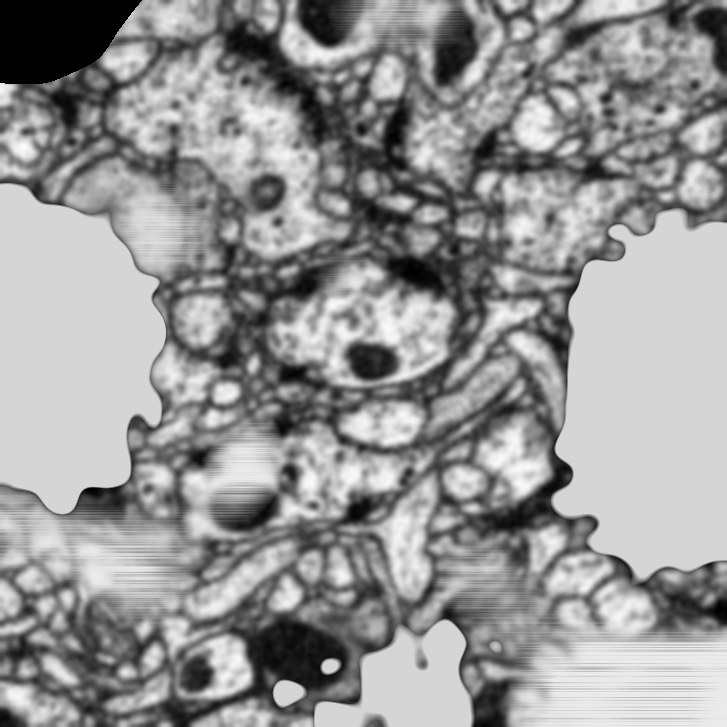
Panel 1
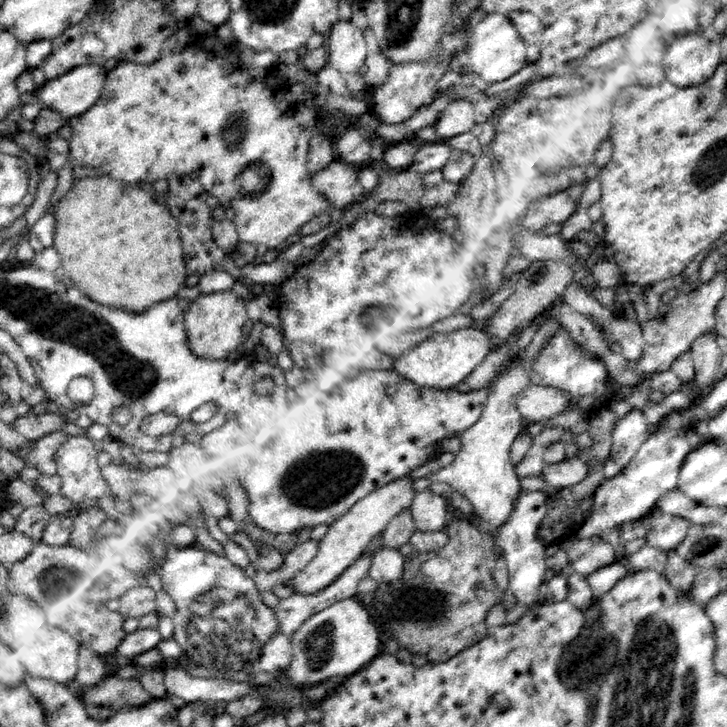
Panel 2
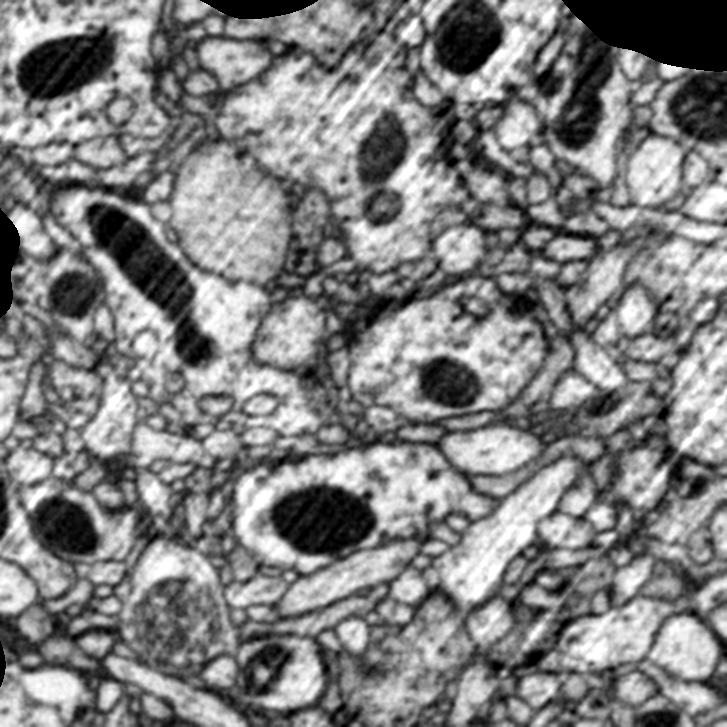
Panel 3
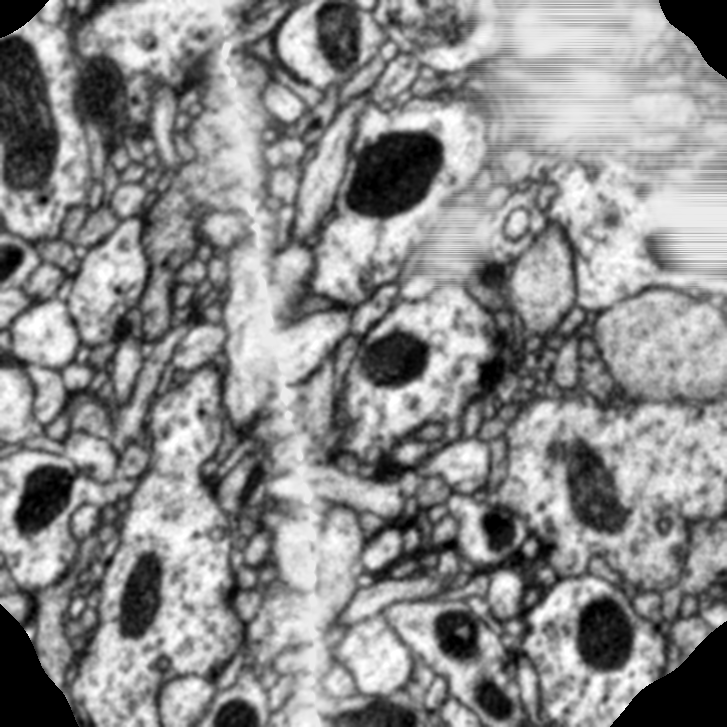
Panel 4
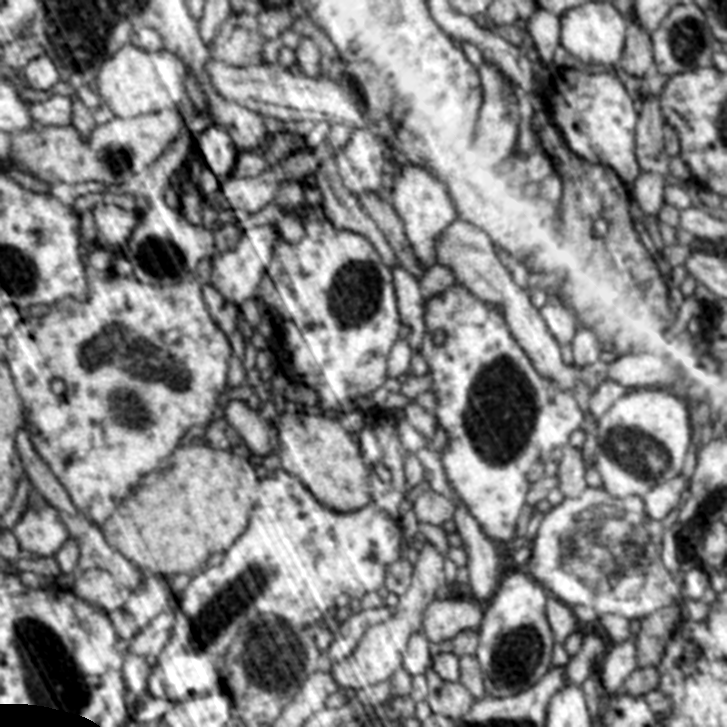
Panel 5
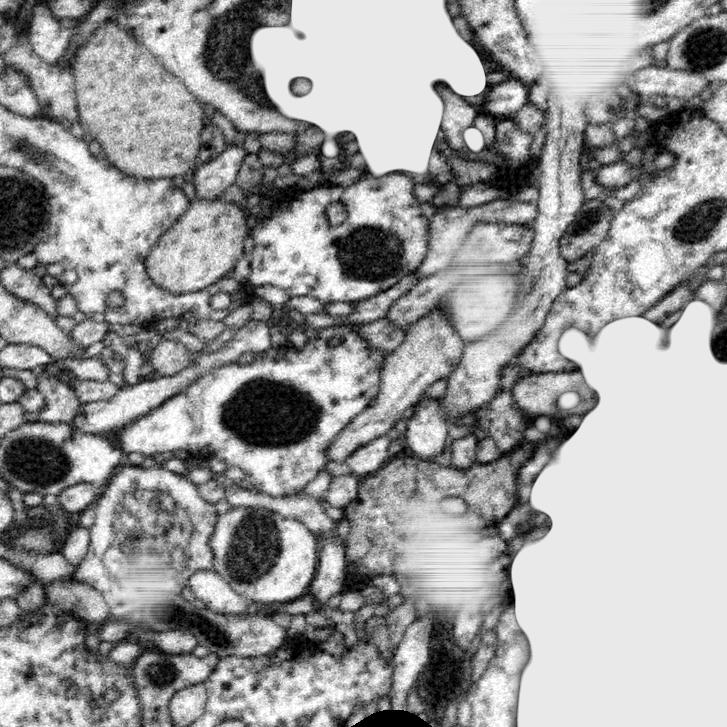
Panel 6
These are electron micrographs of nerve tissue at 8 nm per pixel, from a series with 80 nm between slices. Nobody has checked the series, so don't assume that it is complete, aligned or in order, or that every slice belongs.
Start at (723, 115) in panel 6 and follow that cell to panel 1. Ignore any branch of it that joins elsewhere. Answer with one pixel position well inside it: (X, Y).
(702, 184)

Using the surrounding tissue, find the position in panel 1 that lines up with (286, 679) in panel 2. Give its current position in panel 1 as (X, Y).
(160, 691)

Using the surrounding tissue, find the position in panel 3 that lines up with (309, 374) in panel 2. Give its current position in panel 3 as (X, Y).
(363, 406)

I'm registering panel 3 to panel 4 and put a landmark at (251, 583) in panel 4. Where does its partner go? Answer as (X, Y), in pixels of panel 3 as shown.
(691, 319)

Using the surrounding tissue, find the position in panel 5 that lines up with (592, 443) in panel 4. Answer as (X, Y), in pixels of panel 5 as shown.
(166, 386)

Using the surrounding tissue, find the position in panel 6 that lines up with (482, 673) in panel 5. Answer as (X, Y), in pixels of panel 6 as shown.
(12, 427)

